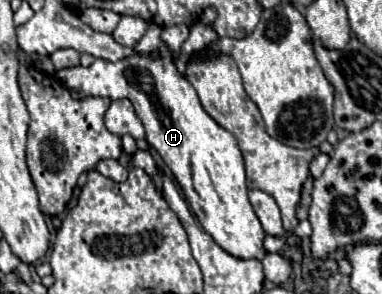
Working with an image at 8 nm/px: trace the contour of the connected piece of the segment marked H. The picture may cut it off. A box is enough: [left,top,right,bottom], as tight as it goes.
[58,24,266,260]

